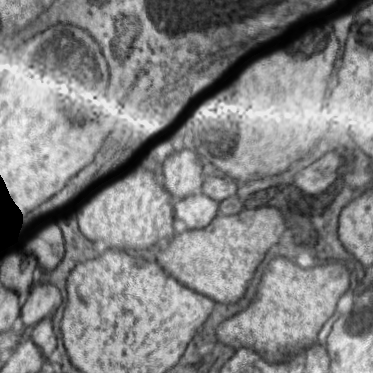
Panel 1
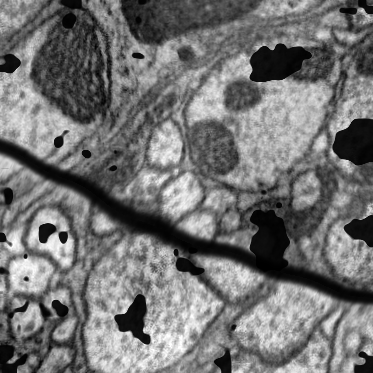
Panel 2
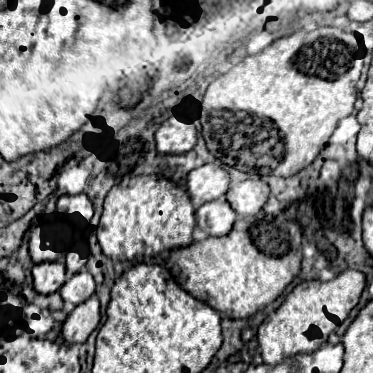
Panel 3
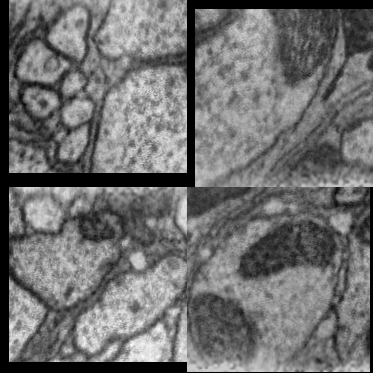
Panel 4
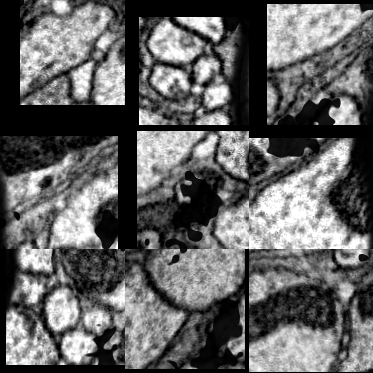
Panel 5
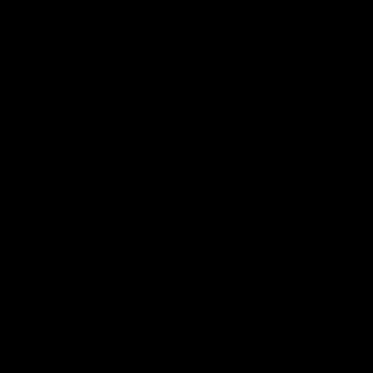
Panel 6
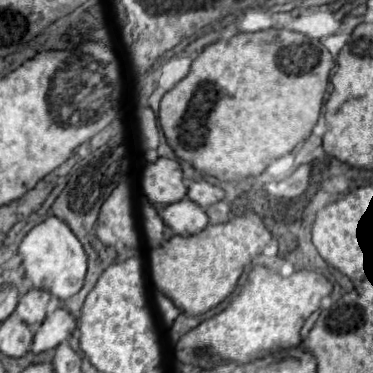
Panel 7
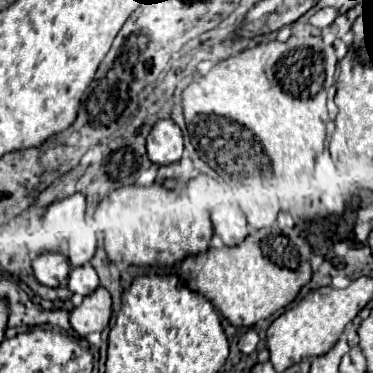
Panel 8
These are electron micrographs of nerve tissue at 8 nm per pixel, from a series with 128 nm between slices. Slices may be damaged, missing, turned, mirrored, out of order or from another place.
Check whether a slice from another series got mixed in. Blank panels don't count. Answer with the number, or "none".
none

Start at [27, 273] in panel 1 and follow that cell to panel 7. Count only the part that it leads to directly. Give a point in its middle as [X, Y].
[32, 308]

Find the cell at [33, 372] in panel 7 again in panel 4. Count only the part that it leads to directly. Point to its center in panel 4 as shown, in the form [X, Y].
[70, 151]

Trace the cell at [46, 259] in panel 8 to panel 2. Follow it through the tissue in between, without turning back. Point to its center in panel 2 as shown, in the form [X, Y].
[27, 318]

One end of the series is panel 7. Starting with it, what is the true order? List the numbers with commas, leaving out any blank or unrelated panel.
7, 1, 2, 5, 4, 3, 8

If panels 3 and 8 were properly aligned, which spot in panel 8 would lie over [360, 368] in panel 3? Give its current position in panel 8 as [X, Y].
[369, 366]

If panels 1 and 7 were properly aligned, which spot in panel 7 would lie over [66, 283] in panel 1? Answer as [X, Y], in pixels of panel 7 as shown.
[89, 295]

